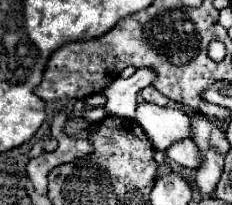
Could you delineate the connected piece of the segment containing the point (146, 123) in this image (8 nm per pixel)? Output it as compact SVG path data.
M146 101L138 103L136 121L144 129L156 151L164 151L174 141L188 137L190 129L190 117L184 111L158 107Z

